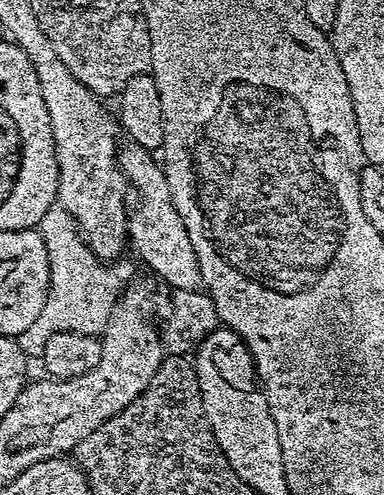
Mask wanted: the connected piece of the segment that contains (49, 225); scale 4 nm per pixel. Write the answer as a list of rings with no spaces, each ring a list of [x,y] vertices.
[[[58,203],[52,205],[46,215],[42,215],[38,231],[46,243],[46,255],[50,259],[50,289],[53,294],[60,293],[60,309],[44,309],[42,315],[38,315],[34,323],[30,323],[27,334],[19,338],[22,351],[32,359],[43,354],[46,341],[55,333],[70,331],[103,334],[109,319],[112,318],[112,312],[116,309],[117,301],[133,280],[132,269],[127,265],[127,260],[117,259],[105,263],[94,255],[94,251],[90,251],[76,220]]]

